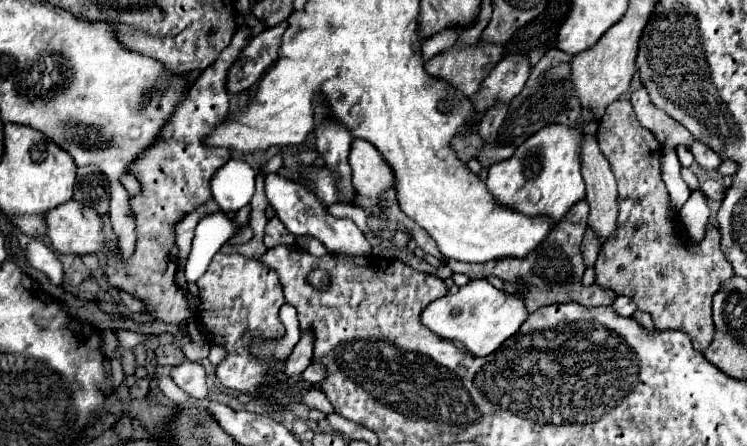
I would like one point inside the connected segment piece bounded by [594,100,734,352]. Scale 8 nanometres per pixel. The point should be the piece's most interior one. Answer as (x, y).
(648, 260)

